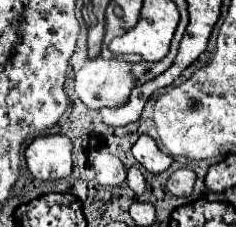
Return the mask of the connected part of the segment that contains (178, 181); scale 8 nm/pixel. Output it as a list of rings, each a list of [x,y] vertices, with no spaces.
[[[179,169],[175,171],[169,181],[167,181],[167,189],[177,195],[177,197],[187,197],[193,191],[193,183],[195,183],[195,171],[191,169]]]

